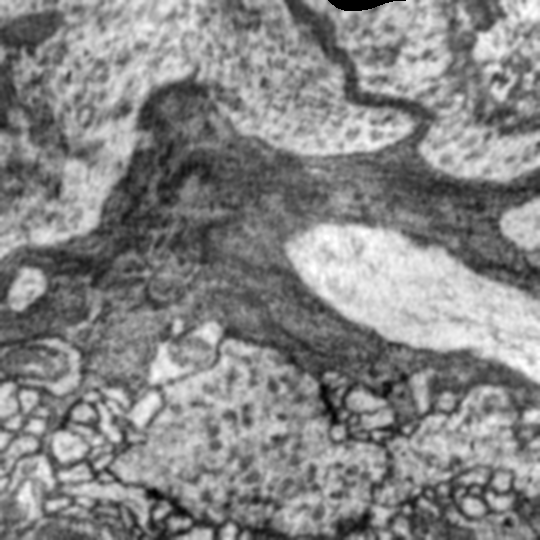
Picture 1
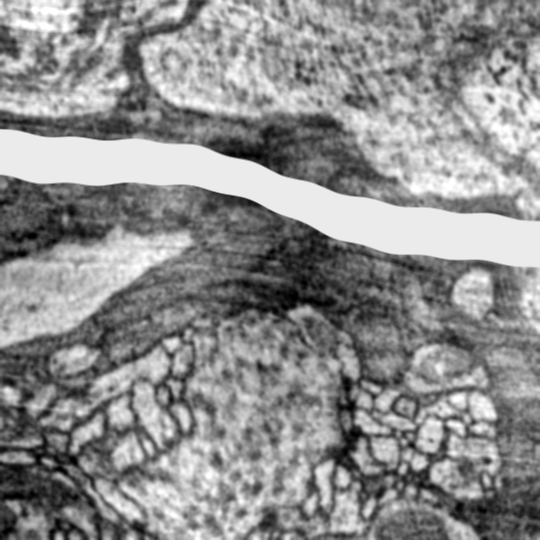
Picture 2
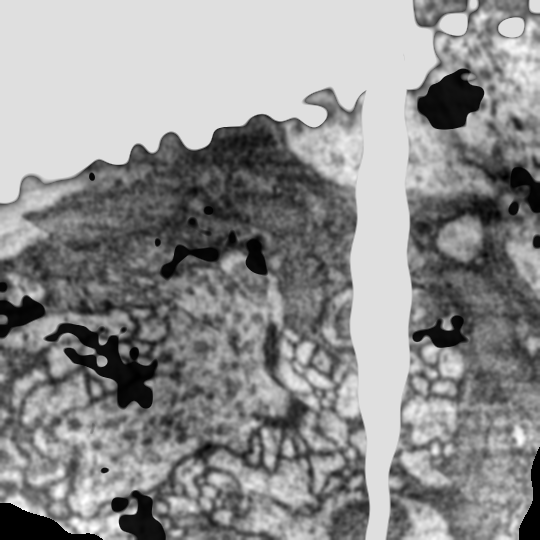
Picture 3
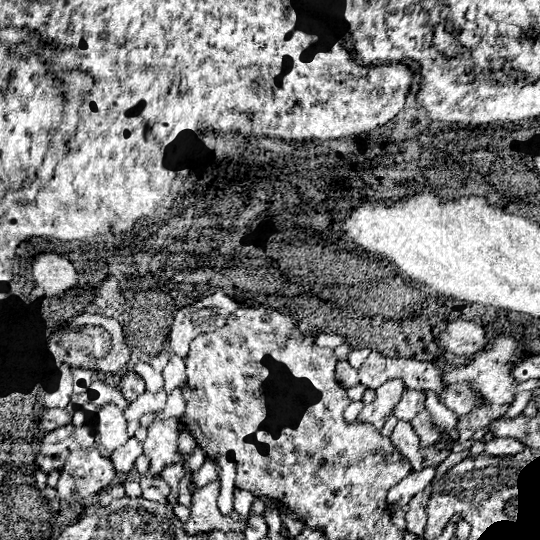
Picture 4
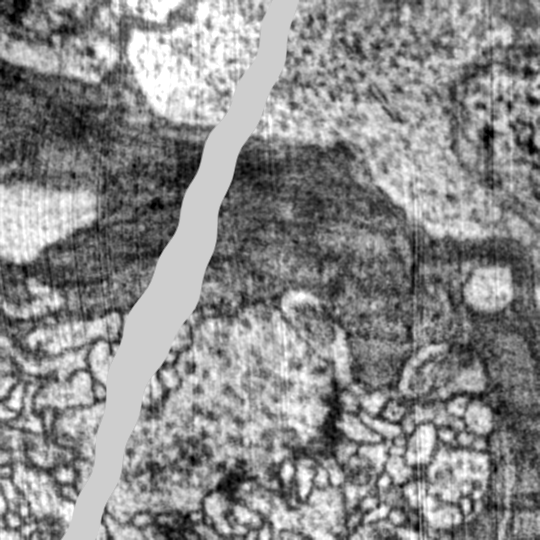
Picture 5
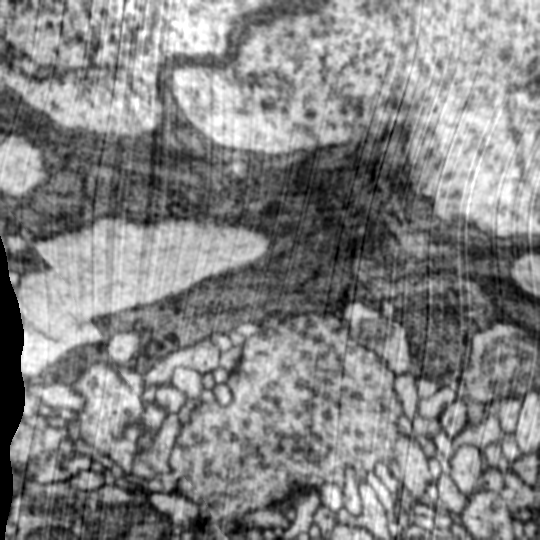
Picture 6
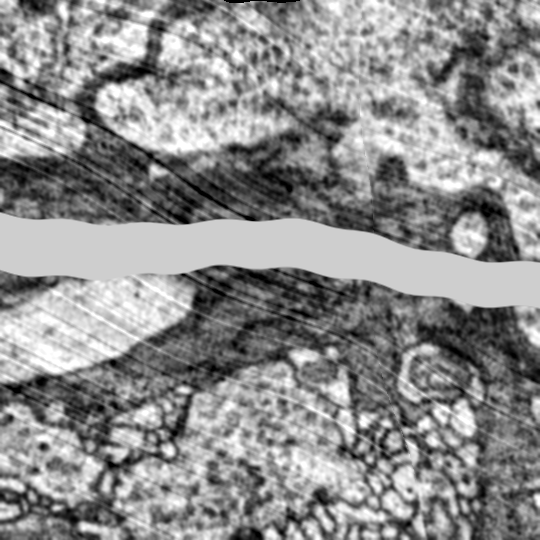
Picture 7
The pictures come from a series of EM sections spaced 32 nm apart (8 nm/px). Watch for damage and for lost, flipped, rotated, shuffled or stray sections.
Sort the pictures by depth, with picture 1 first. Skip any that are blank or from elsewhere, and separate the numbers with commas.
1, 7, 6, 4, 2, 3, 5

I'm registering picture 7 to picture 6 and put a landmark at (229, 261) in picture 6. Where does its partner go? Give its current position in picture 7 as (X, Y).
(157, 319)

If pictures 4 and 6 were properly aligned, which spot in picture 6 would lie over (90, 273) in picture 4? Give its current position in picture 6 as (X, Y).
(492, 275)

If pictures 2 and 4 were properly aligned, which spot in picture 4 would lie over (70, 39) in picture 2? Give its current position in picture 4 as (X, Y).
(469, 36)

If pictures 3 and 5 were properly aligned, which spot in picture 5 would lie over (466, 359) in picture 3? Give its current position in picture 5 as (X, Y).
(496, 411)

